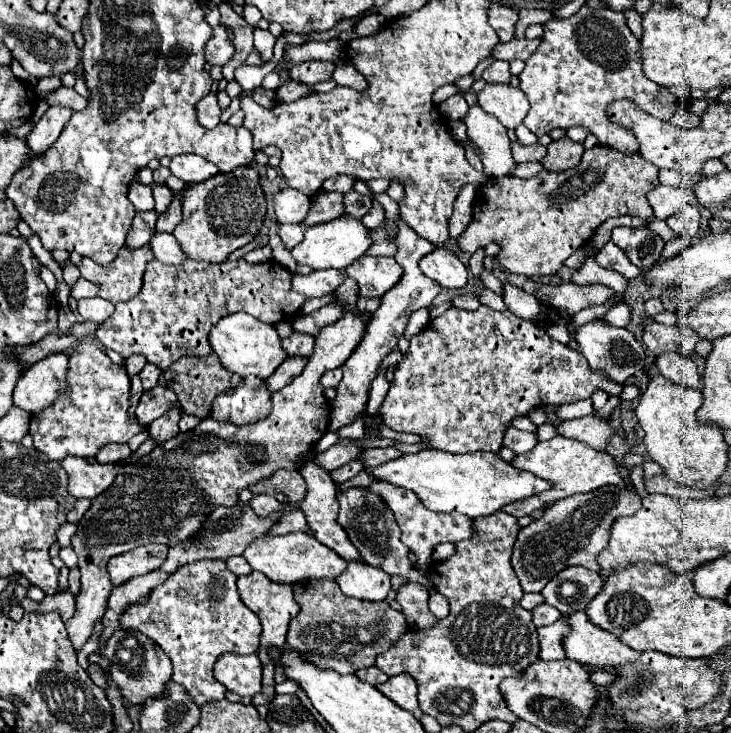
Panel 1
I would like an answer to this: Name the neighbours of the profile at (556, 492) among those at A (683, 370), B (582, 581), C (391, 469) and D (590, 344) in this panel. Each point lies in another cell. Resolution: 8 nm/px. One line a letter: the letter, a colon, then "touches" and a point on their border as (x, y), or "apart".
A: apart
B: apart
C: touches (533, 475)
D: apart

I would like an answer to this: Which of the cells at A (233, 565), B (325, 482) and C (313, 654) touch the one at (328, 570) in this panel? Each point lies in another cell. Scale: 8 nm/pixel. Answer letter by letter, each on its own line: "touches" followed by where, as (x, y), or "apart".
A: touches (247, 562)
B: touches (326, 545)
C: touches (313, 578)

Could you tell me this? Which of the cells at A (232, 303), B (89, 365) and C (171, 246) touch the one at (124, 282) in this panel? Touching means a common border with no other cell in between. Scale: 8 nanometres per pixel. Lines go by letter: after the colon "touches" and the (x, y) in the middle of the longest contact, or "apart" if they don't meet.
A: touches (141, 286)
B: apart
C: touches (151, 251)

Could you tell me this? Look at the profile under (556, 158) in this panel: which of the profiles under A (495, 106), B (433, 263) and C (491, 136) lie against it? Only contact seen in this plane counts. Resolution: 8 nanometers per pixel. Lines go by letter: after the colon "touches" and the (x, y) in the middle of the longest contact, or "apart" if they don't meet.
A: apart
B: apart
C: apart

